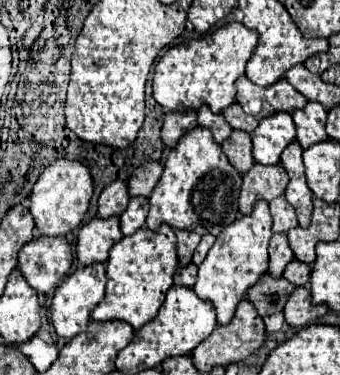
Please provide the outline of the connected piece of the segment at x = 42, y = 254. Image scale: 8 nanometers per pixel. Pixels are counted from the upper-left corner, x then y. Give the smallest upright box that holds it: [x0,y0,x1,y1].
[18,237,72,293]

